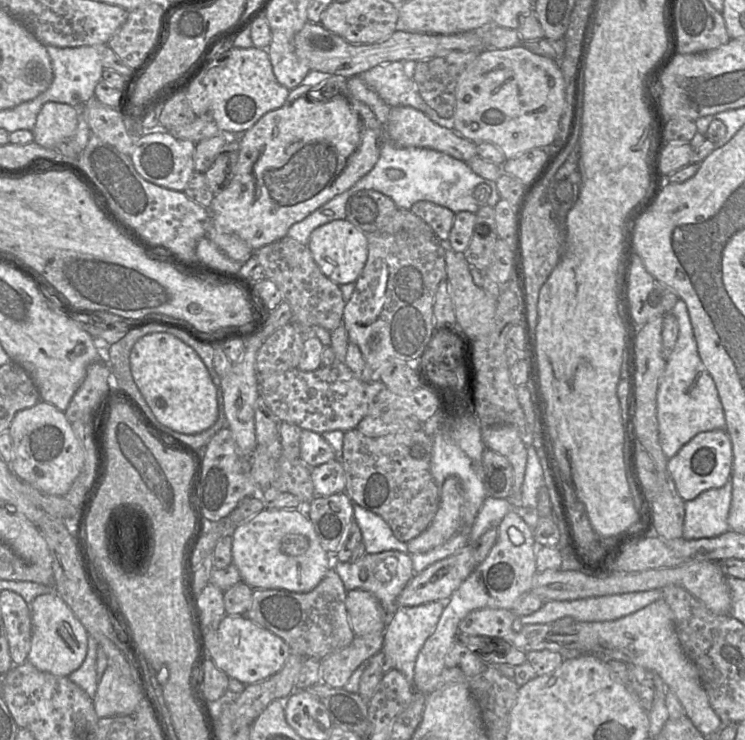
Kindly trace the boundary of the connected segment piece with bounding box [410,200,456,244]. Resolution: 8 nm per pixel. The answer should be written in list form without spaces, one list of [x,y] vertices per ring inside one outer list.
[[[427,200],[417,201],[410,210],[429,224],[438,239],[447,244],[456,213]]]

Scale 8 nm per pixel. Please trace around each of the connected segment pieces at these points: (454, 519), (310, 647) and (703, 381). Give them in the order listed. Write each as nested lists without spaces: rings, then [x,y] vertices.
[[[448,477],[441,487],[438,510],[428,526],[420,535],[407,542],[408,553],[427,552],[442,545],[455,535],[461,527],[461,507],[464,495],[459,480]]]
[[[331,567],[318,586],[307,593],[277,589],[254,589],[252,604],[246,616],[256,624],[281,637],[291,652],[322,660],[327,655],[348,646],[355,638],[345,606],[347,591]]]
[[[679,299],[671,313],[678,322],[678,338],[673,352],[666,361],[656,398],[659,442],[668,459],[674,457],[697,434],[712,430],[726,430],[725,415],[718,391],[698,354],[685,302]]]

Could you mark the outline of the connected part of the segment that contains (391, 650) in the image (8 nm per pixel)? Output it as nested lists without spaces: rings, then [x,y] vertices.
[[[433,601],[418,606],[398,607],[388,619],[382,650],[391,660],[393,669],[400,671],[413,684],[417,656],[425,641],[433,634],[446,601]]]

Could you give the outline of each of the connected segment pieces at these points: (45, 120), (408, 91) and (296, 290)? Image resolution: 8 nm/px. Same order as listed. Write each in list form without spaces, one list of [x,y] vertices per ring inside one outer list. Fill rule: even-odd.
[[[64,103],[44,104],[32,131],[34,142],[47,149],[56,149],[56,145],[64,139],[73,138],[78,126],[79,111]]]
[[[416,61],[382,63],[363,72],[359,77],[390,107],[413,107],[435,123],[454,129],[452,118],[439,116],[420,95],[418,85],[412,78],[415,63]]]
[[[289,236],[254,250],[259,264],[265,271],[266,278],[275,283],[293,312],[293,322],[305,326],[321,326],[329,332],[343,324],[346,303],[340,286],[320,270],[313,259],[308,245],[303,245]]]

